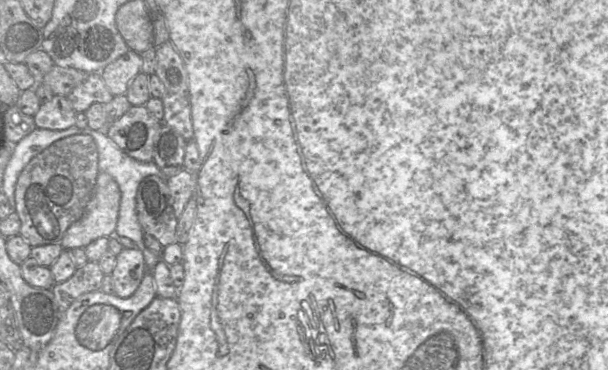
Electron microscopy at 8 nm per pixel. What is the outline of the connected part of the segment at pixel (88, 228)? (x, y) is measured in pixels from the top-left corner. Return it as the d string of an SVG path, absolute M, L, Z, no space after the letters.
M99 172L84 214L65 232L60 243L62 248L84 248L98 238L114 235L120 199L121 193L116 181L109 174Z

